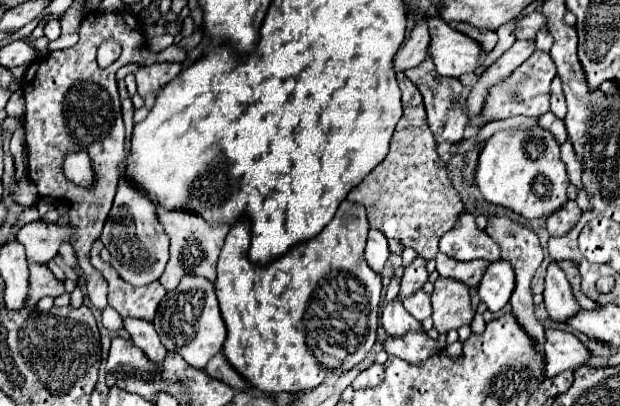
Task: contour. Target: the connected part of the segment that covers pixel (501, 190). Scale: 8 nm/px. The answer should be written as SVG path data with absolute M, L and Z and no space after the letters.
M542 126L528 130L514 128L492 134L482 144L474 180L488 202L506 206L524 218L544 218L562 208L562 204L568 200L568 178L560 160L560 146Z

